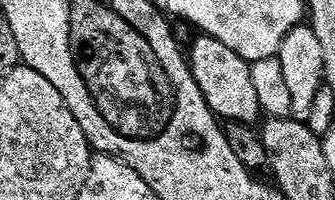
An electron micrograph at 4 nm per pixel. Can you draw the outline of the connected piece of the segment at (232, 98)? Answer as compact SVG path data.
M207 35L197 38L192 50L187 50L186 56L190 71L194 75L194 83L198 83L198 91L202 91L206 103L217 118L225 122L237 121L243 125L255 126L261 120L262 110L258 95L254 92L254 79L250 79L250 62L242 59L238 51L230 51L230 47L226 47L226 43L218 39Z

